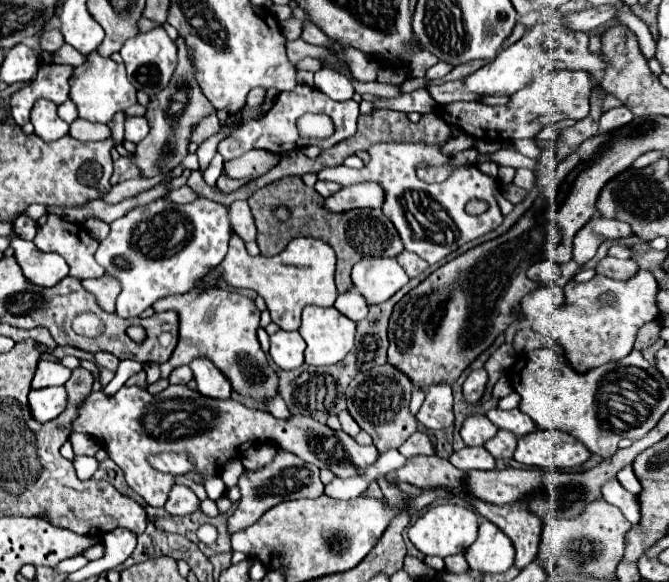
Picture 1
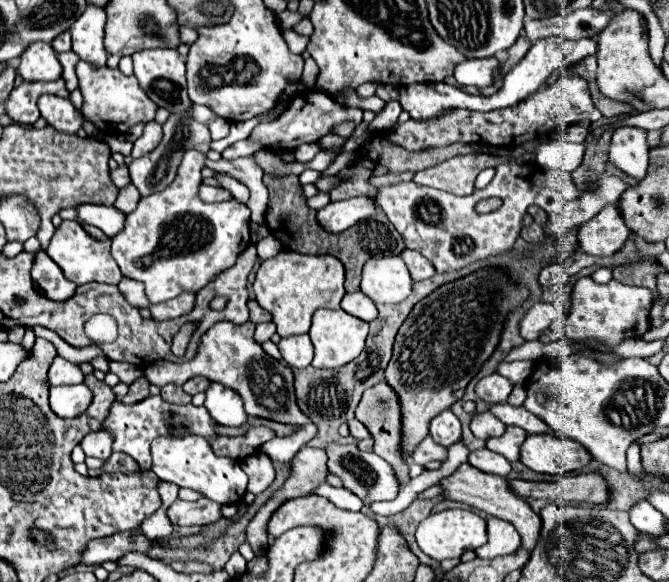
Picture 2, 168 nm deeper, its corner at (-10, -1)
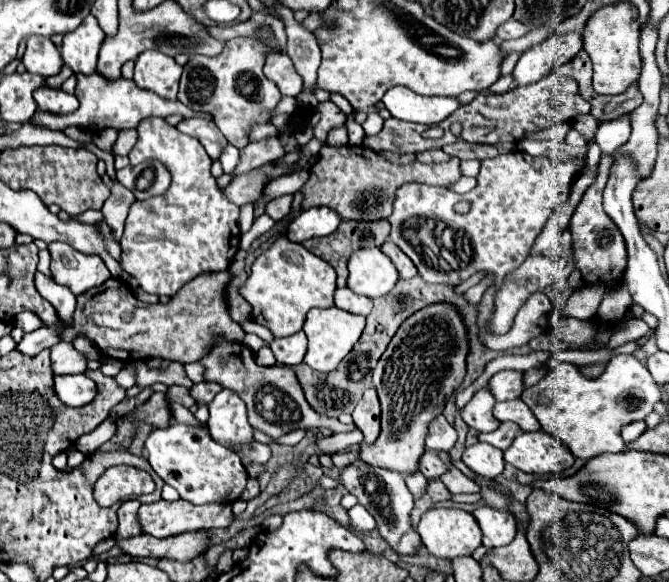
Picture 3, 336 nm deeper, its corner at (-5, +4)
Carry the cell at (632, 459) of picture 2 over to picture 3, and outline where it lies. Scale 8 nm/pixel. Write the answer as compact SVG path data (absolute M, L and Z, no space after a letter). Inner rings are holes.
M635 421L635 423L629 423L629 425L625 425L625 427L623 427L621 437L623 437L625 445L629 445L629 443L631 443L631 441L635 441L643 431L645 431L645 423L643 423L643 421Z

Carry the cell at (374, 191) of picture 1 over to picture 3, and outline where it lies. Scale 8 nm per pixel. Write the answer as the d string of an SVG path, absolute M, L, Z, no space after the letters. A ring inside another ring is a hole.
M311 207L291 221L287 229L287 237L295 243L301 243L311 237L331 235L337 231L341 221L343 219L339 217L339 213L331 211L331 207Z

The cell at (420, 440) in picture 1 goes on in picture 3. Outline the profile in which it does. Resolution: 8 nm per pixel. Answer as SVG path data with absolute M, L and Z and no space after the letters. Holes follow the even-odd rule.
M431 451L435 453L445 465L447 465L447 471L441 475L441 481L445 483L445 487L451 491L451 493L479 493L479 485L475 481L471 481L469 477L465 477L453 463L451 463L451 457L449 453L441 453L441 451Z

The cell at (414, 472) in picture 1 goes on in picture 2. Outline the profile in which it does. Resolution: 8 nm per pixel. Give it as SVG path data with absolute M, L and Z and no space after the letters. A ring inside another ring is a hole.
M466 462L452 476L444 478L440 484L444 488L444 498L456 500L456 502L464 502L464 504L468 504L472 508L484 510L490 516L496 516L496 518L502 518L502 520L514 524L516 530L518 530L518 534L522 536L522 546L528 548L528 550L532 550L536 546L536 540L538 540L538 534L540 534L540 516L534 514L532 508L518 494L514 494L508 488L506 478L498 478L498 476L492 476L492 474L484 474L484 472L472 468Z

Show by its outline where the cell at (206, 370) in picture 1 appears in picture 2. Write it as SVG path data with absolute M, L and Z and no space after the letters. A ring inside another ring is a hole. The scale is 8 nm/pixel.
M210 384L206 392L206 410L210 412L212 420L220 426L244 426L248 420L248 414L244 412L244 404L238 392L228 390L222 384Z

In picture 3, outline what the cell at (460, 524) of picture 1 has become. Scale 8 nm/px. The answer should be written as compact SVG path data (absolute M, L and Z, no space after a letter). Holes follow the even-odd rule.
M429 509L421 517L417 533L427 551L443 559L471 555L481 545L477 521L463 509Z

